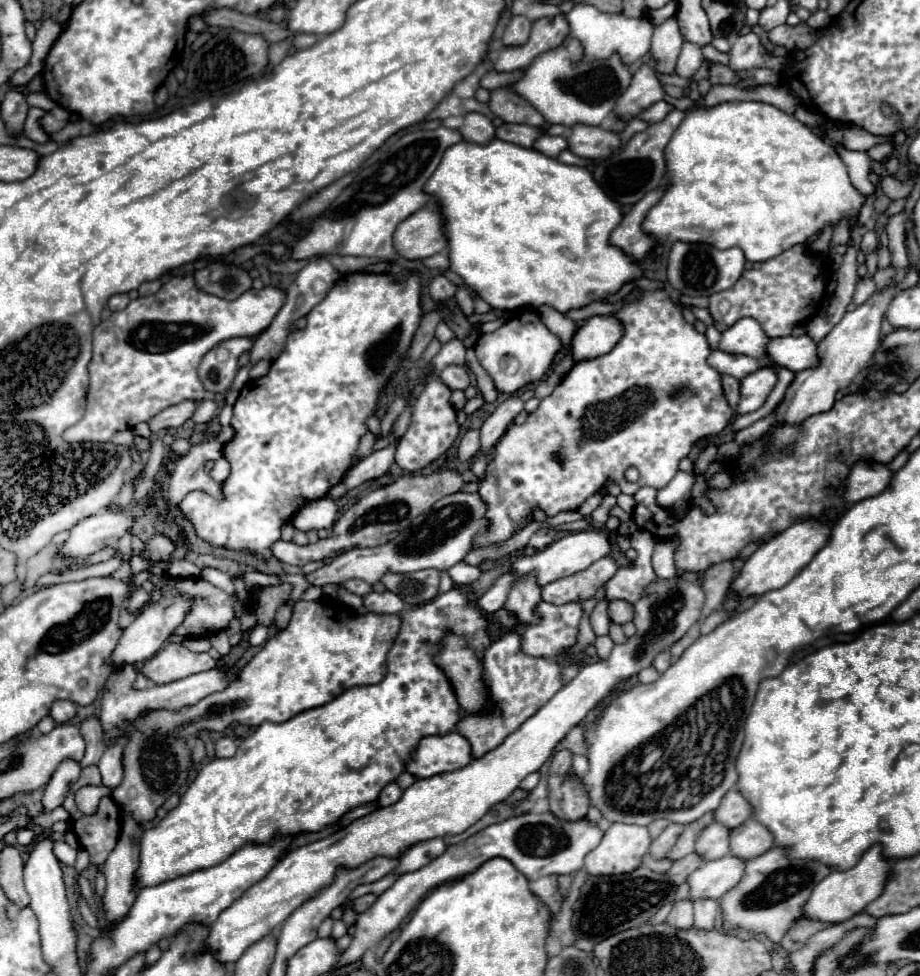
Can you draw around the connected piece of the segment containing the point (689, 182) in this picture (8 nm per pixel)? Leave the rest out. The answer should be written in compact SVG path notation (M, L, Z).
M723 102L723 104L717 104L713 108L699 108L699 110L687 112L685 120L675 130L671 142L665 148L665 160L667 160L667 190L665 190L663 198L659 200L659 204L655 204L651 208L651 212L647 214L647 218L643 222L645 232L649 232L659 244L683 240L683 242L707 242L715 248L739 246L745 252L745 258L749 262L765 262L765 260L771 260L773 256L779 256L781 252L785 252L797 244L807 244L815 234L823 232L823 228L829 224L837 226L841 220L847 220L849 226L853 226L853 222L857 222L857 216L867 200L867 196L861 194L851 184L849 174L847 174L847 166L843 164L843 160L835 152L835 148L825 144L809 126L799 122L795 116L789 116L783 110L779 110L771 104L765 104L765 102Z

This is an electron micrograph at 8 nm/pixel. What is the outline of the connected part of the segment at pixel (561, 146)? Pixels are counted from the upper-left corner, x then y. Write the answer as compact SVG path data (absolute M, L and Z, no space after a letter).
M543 134L535 142L535 150L539 150L545 156L551 156L551 158L557 158L565 148L567 148L567 140L563 136L547 136L547 134Z

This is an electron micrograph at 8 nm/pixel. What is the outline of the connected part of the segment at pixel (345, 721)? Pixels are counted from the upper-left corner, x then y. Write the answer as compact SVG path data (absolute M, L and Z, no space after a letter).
M451 588L429 604L411 606L403 616L403 630L387 654L387 676L383 682L371 686L353 686L329 704L305 710L281 724L263 722L251 736L243 740L233 758L215 758L199 770L189 790L181 796L179 806L171 810L155 828L143 832L141 866L135 874L139 886L157 886L165 880L177 878L179 874L183 876L201 868L211 868L229 858L247 842L265 844L271 842L279 832L291 836L319 832L327 824L337 822L347 810L375 802L381 790L395 782L401 772L405 772L423 736L445 736L461 720L461 706L457 704L453 684L449 684L449 678L433 660L433 656L437 656L437 644L441 644L445 632L457 632L457 636L465 636L465 640L469 640L469 648L473 648L479 660L483 660L485 648L493 644L491 632L495 628L517 632L523 638L521 650L525 654L555 660L575 644L581 614L583 610L579 604L569 602L557 606L541 600L537 606L537 624L521 624L521 620L517 620L513 612L505 612L505 608L491 614L491 618L485 618L479 608L471 606L467 594L463 594L459 588Z

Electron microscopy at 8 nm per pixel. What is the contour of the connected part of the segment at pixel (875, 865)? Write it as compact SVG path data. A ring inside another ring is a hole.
M875 844L863 854L857 866L849 870L833 870L825 880L821 880L813 888L811 898L805 902L803 910L807 918L823 920L823 922L843 922L859 914L865 908L865 904L881 896L881 888L885 888L885 876L889 876L889 864L891 862L885 858L881 844Z

